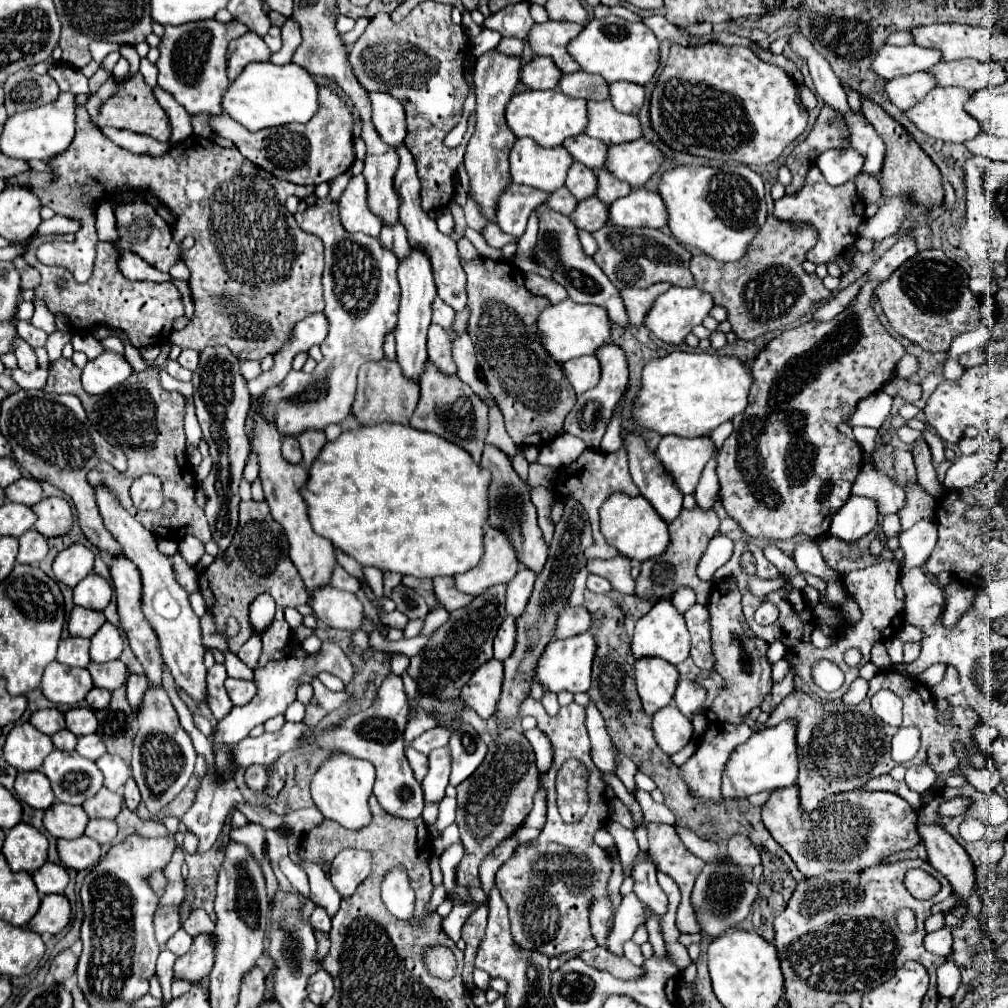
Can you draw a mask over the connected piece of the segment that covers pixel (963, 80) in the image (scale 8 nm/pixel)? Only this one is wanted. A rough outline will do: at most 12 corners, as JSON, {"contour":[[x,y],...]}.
{"contour":[[939,62],[937,86],[969,92],[1007,82],[1003,64]]}

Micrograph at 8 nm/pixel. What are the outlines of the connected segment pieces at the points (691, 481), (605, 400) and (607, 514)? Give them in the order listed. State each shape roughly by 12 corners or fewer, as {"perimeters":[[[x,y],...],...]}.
{"perimeters":[[[663,436],[655,456],[693,494],[713,456],[711,438]],[[599,346],[601,380],[577,398],[563,432],[599,448],[627,388],[625,352]],[[609,496],[601,532],[629,560],[669,546],[667,522],[641,496]]]}

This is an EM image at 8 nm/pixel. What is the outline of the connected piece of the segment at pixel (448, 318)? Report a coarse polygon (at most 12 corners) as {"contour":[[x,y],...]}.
{"contour":[[441,298],[433,300],[431,322],[443,326],[449,334],[455,310]]}

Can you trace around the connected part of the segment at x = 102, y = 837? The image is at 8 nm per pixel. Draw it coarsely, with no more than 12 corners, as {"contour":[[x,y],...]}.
{"contour":[[89,820],[85,834],[99,844],[117,836],[113,820]]}

